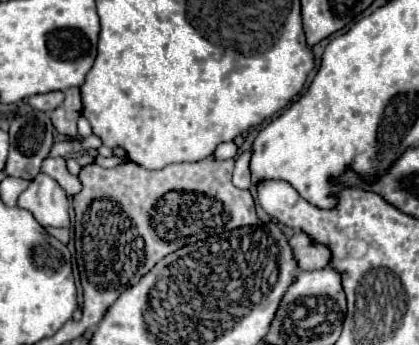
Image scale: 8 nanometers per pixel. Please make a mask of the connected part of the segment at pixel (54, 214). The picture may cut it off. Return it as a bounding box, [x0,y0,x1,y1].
[18,174,70,228]

